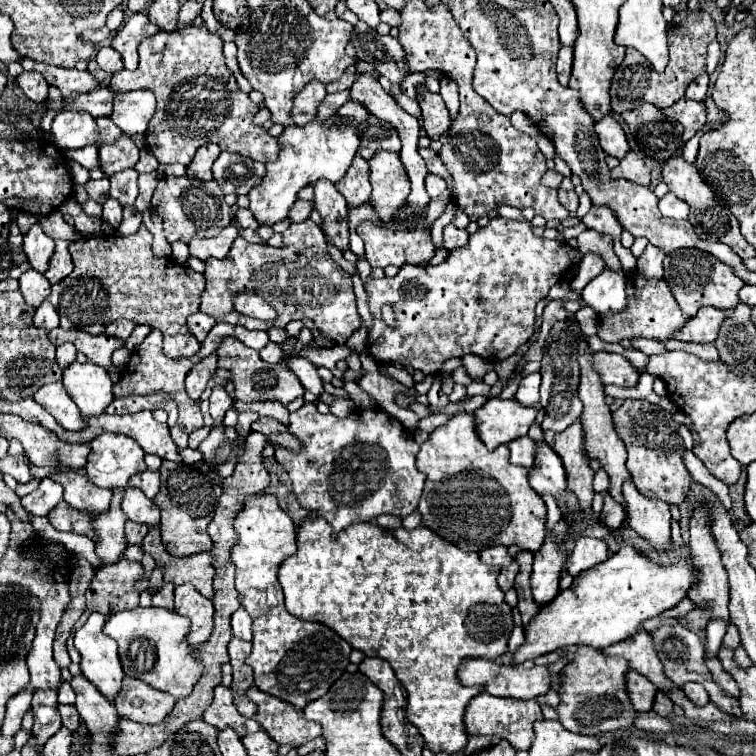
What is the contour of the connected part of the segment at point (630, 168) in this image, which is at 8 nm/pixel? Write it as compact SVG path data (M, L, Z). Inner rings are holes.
M630 152L630 154L620 162L620 166L610 172L610 176L612 176L614 180L624 178L624 180L630 180L630 182L642 184L642 186L648 186L648 184L650 184L650 168L644 164L644 160L640 160L640 158L636 156L636 152Z

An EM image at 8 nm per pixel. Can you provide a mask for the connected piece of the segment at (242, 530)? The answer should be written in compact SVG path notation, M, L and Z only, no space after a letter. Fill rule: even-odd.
M250 496L244 510L234 520L238 542L232 548L236 564L236 590L240 606L252 618L252 654L246 664L254 670L254 684L270 696L276 696L296 710L318 700L344 674L352 646L334 630L318 622L304 622L290 616L284 608L284 594L276 578L286 556L296 554L296 526L278 506L274 496Z

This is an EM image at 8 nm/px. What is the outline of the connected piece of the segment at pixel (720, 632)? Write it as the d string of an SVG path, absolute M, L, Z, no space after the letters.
M718 618L714 622L708 622L708 636L706 636L706 654L710 656L716 656L718 650L720 650L720 644L722 644L722 638L726 634L726 628L728 628L728 622L720 622Z

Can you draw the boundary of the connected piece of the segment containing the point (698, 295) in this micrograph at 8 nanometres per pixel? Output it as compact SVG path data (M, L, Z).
M684 248L684 250L678 250L674 254L668 254L664 258L664 280L668 282L682 312L690 318L696 316L696 312L702 306L714 306L720 310L736 308L736 304L740 302L738 292L744 286L738 280L738 276L732 274L730 266L718 262L714 256L710 256L702 250L696 250L696 248Z

